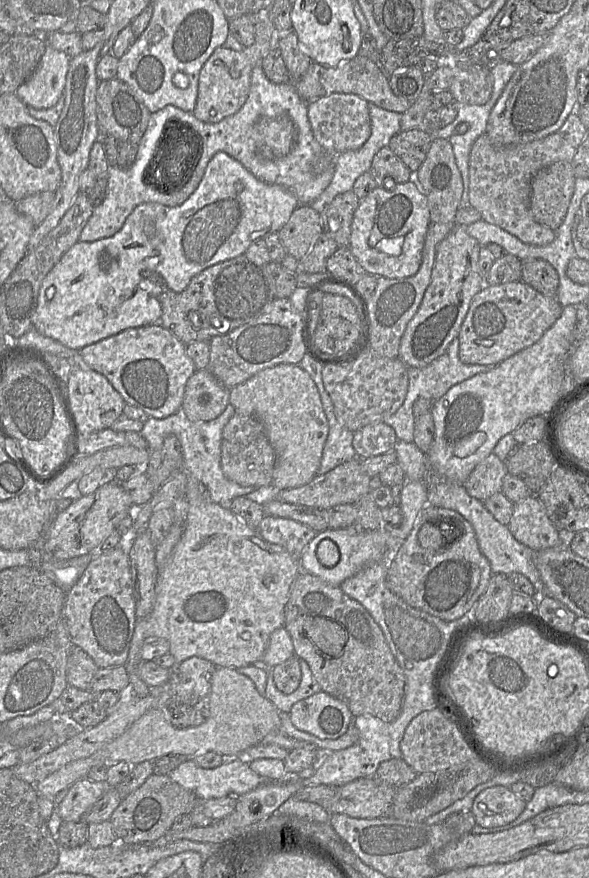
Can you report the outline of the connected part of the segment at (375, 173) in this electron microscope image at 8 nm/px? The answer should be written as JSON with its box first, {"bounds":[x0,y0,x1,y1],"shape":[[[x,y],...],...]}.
{"bounds":[370,146,414,186],"shape":[[[388,146],[374,156],[370,173],[377,186],[389,186],[389,183],[404,183],[414,179],[414,172]]]}

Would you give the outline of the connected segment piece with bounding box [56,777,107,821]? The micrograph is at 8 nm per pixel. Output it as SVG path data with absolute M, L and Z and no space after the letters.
M82 778L68 788L65 798L56 805L56 811L63 821L79 821L102 797L107 789L106 782L95 782Z

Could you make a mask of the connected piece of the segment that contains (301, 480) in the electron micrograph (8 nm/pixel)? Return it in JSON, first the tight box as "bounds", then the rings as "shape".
{"bounds":[229,363,329,489],"shape":[[[282,363],[266,368],[234,386],[229,403],[237,414],[253,416],[263,426],[276,452],[272,485],[292,489],[311,482],[319,470],[329,424],[318,388],[300,365]]]}

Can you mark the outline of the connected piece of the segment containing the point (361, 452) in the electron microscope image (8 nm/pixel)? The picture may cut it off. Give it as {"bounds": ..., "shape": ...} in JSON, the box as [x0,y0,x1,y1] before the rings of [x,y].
{"bounds":[353,422,397,458],"shape":[[[376,422],[354,432],[353,447],[357,456],[369,458],[393,451],[397,441],[392,427],[384,422]]]}

